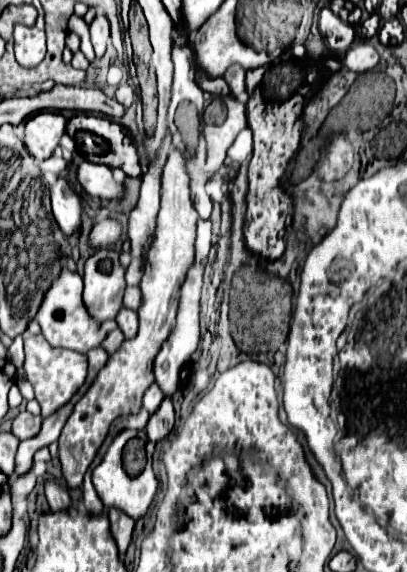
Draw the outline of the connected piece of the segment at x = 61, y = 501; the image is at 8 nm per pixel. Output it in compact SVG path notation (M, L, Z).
M58 481L46 483L46 499L52 511L66 511L70 507L70 495L66 487L62 487Z

